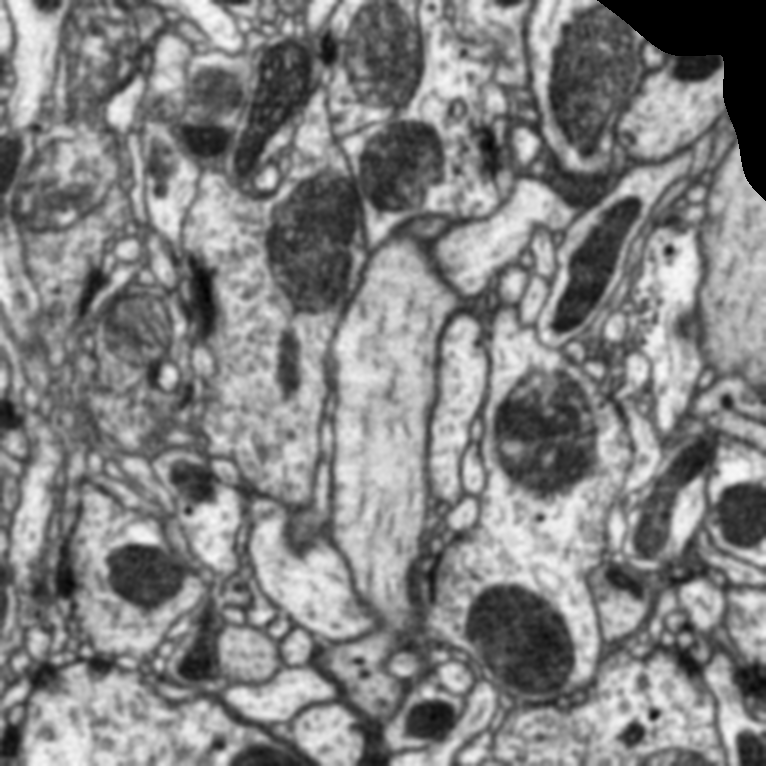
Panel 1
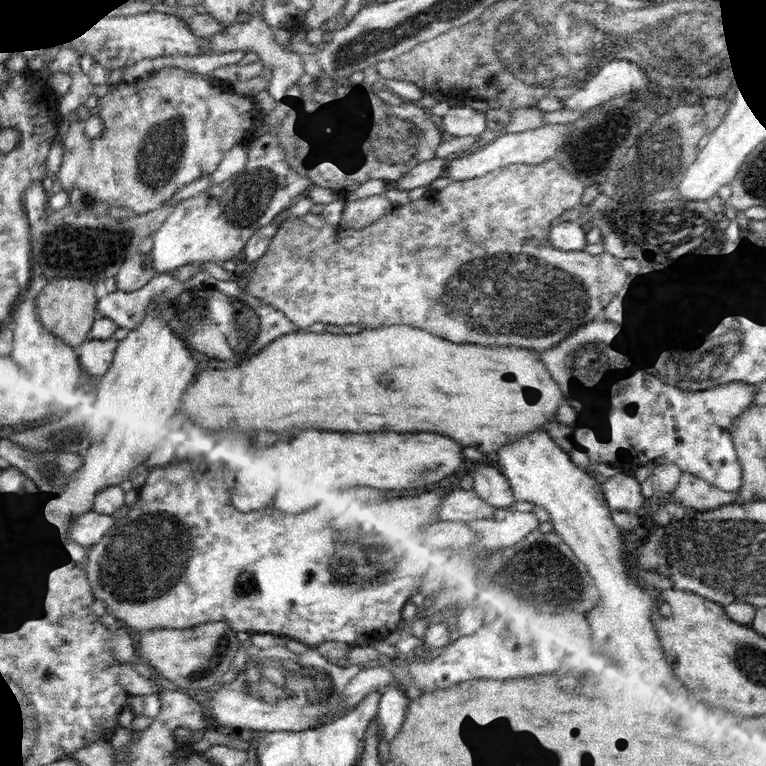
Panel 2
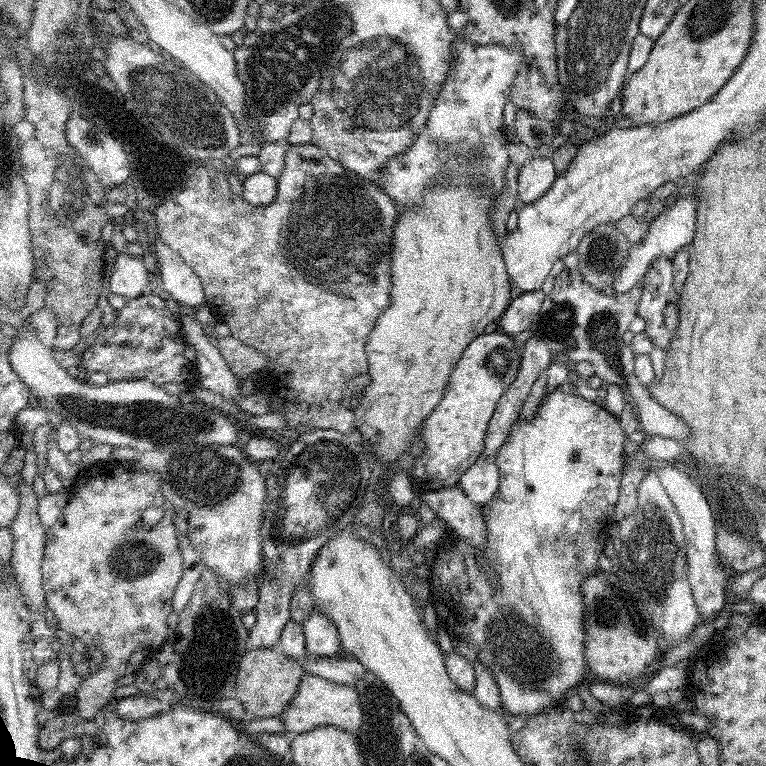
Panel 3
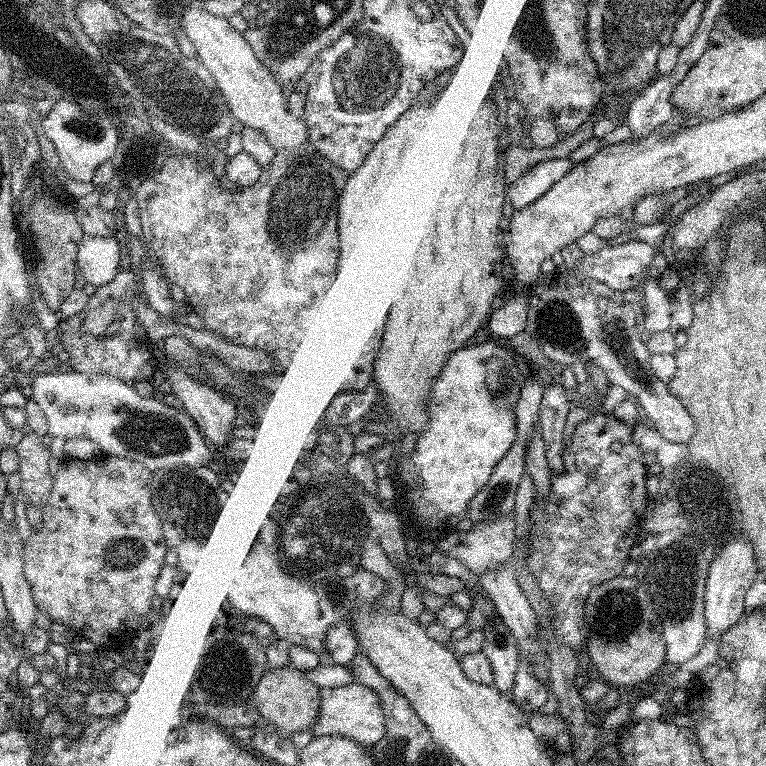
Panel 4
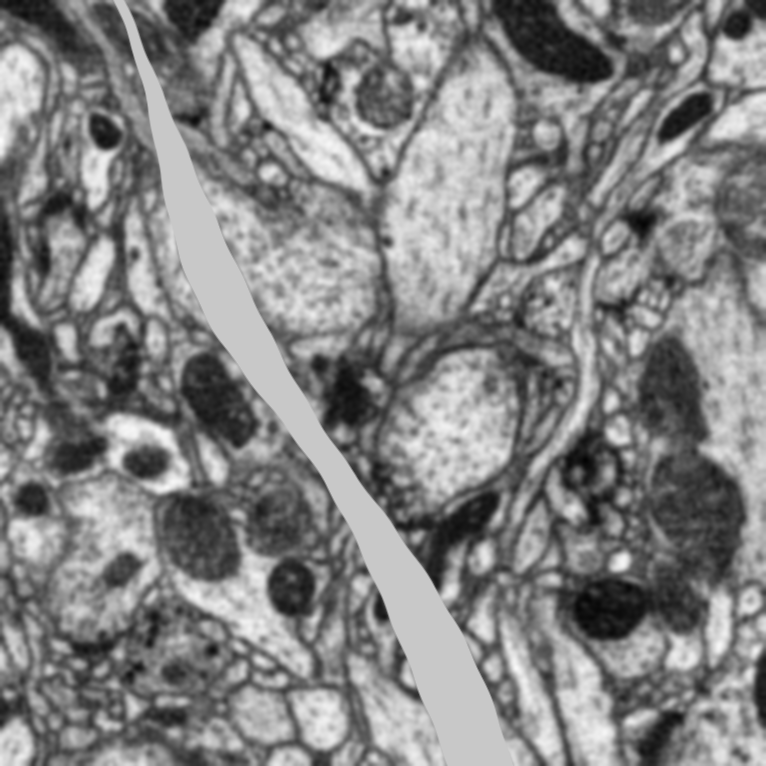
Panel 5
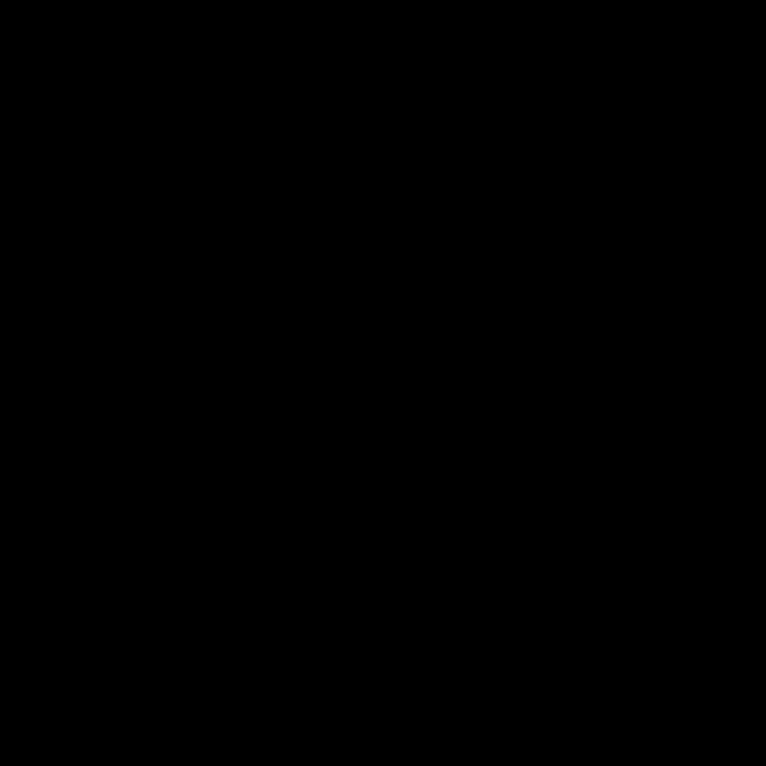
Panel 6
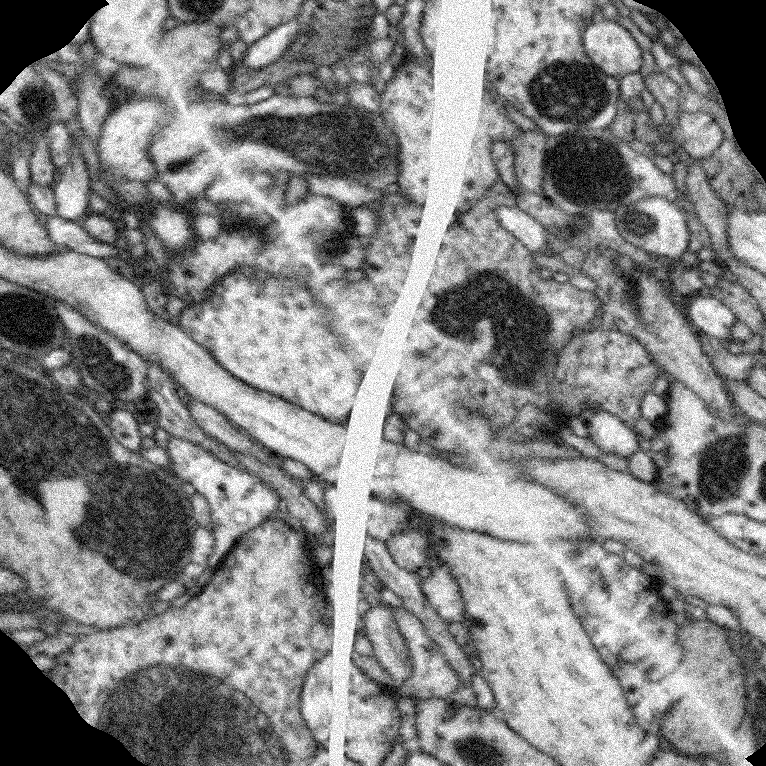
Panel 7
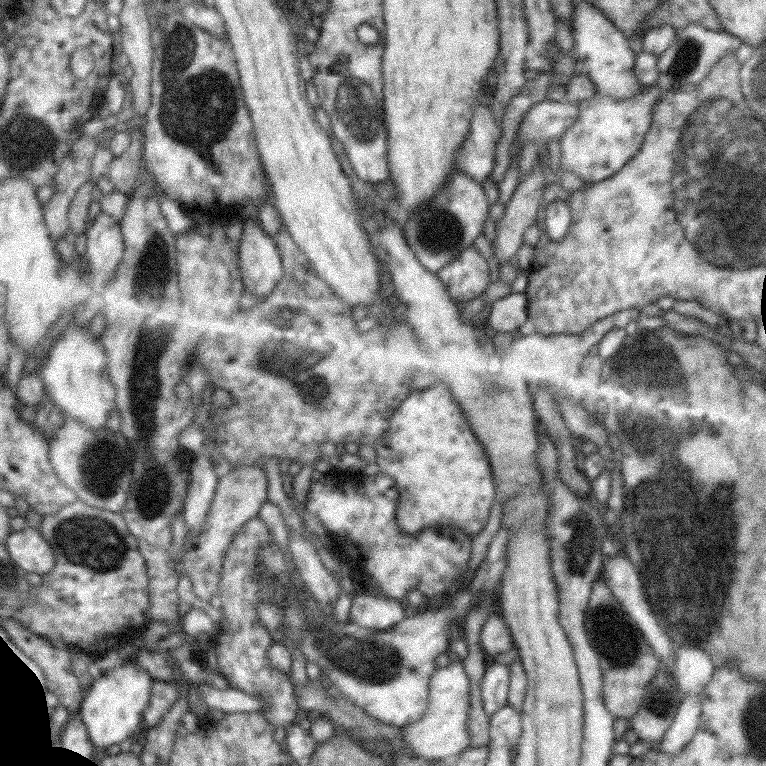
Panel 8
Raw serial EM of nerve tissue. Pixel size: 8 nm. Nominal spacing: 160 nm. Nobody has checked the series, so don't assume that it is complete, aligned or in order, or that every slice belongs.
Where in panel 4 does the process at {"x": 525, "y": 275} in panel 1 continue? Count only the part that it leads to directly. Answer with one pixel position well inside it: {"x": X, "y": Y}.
{"x": 510, "y": 320}

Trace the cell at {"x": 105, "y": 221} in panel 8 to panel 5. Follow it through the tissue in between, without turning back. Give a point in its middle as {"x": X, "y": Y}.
{"x": 104, "y": 134}

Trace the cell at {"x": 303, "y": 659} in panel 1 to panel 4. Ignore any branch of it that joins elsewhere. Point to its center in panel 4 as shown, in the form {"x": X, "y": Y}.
{"x": 344, "y": 647}

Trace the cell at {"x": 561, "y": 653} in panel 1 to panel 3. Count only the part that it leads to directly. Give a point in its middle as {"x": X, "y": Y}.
{"x": 559, "y": 469}

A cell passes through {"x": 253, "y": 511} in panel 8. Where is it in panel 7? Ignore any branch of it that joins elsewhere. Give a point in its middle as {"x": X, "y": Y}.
{"x": 419, "y": 111}

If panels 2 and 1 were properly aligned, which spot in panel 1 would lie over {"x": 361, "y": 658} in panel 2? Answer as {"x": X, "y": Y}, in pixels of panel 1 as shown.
{"x": 642, "y": 446}

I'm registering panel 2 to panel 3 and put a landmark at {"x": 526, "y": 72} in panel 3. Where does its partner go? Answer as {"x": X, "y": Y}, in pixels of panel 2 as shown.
{"x": 706, "y": 483}

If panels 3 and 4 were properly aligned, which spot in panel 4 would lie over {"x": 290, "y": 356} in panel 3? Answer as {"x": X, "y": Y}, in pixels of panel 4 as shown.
{"x": 252, "y": 354}

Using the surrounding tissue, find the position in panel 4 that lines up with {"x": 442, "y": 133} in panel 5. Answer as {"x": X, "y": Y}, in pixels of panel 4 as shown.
{"x": 411, "y": 124}

